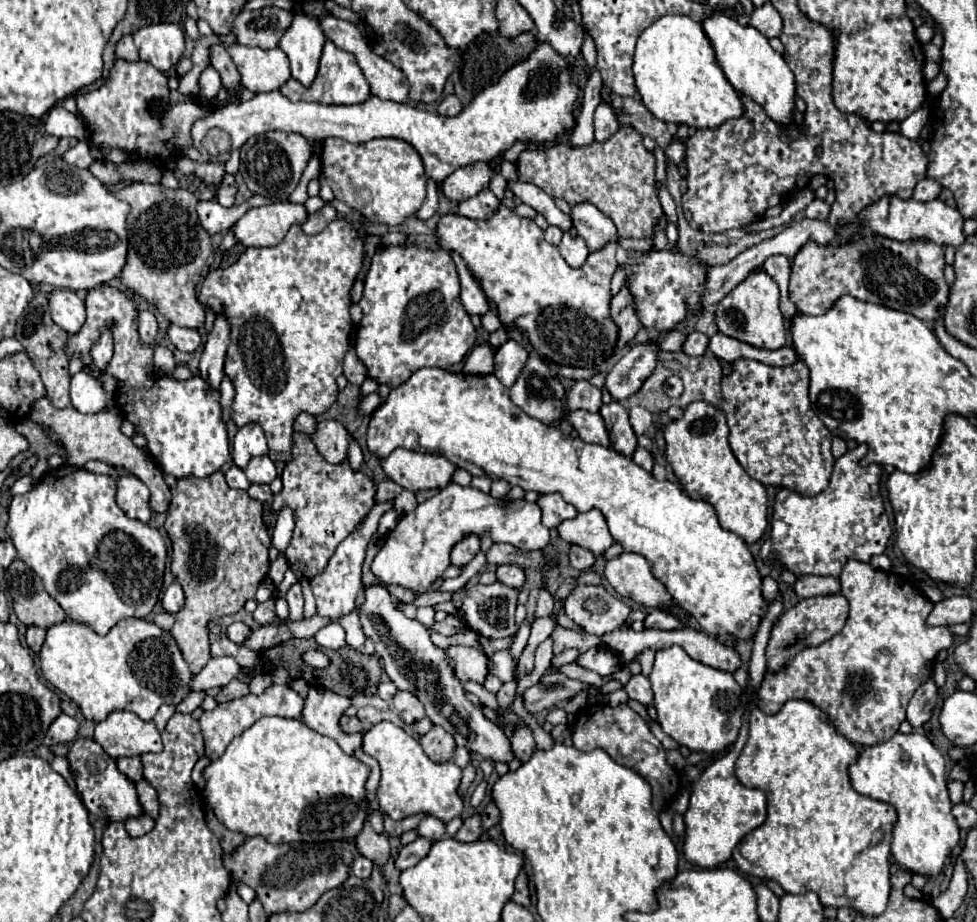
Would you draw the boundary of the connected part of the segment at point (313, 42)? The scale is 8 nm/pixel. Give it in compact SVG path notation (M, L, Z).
M296 12L292 24L284 30L280 38L280 48L286 52L292 68L292 78L298 78L304 86L310 86L314 74L318 72L318 60L326 36L320 22L314 16Z

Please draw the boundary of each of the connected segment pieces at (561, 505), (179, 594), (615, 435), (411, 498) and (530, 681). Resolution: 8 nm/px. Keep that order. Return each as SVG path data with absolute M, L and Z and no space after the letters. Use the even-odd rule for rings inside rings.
M544 494L540 496L538 504L542 506L542 524L546 528L556 528L560 522L570 520L578 514L578 510L564 502L560 494Z
M172 582L166 588L166 592L162 596L162 606L170 614L176 614L184 606L184 592L182 592L182 586L178 582Z
M612 400L610 404L602 406L600 416L604 418L612 450L618 450L618 454L626 454L630 458L638 444L636 444L634 430L628 422L628 410L624 408L624 404Z
M403 489L403 491L394 499L394 509L399 515L411 512L416 508L417 504L415 494L406 489Z
M552 636L548 640L544 640L538 650L536 650L536 666L534 672L520 678L520 684L516 688L516 696L520 696L528 686L534 686L534 682L538 682L542 678L542 674L546 672L546 668L552 664Z

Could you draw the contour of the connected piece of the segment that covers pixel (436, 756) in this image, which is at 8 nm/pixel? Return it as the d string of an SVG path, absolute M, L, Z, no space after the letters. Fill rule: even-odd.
M434 726L428 734L424 734L420 744L432 762L450 762L456 748L454 738L442 730L442 726Z

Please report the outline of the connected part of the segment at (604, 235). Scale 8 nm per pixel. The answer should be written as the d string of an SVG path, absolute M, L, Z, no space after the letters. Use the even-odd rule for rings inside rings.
M588 202L572 206L572 224L592 252L602 250L610 242L618 242L616 224Z

